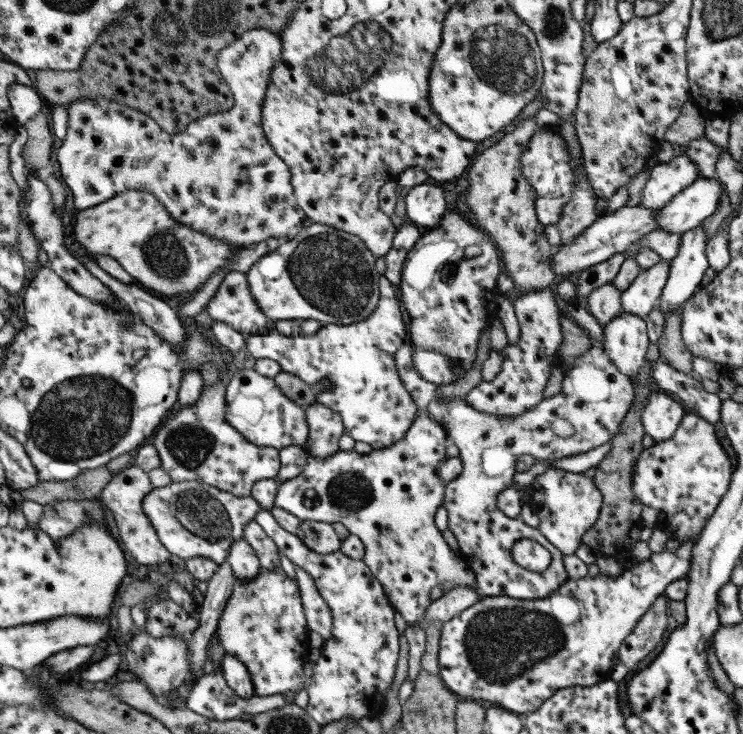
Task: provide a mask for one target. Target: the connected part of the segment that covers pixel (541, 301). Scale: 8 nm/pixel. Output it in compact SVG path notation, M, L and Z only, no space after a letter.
M548 286L541 291L522 293L512 300L520 323L518 341L507 344L501 350L504 360L495 378L492 381L481 381L466 395L465 401L474 410L498 418L515 418L534 408L544 398L542 392L550 378L553 357L558 355L563 341L559 301L554 297L553 287Z

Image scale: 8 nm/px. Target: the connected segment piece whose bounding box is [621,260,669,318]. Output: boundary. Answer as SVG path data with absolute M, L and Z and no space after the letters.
M661 260L658 264L643 270L632 284L622 291L622 308L624 311L644 318L659 306L662 289L669 275L669 264Z

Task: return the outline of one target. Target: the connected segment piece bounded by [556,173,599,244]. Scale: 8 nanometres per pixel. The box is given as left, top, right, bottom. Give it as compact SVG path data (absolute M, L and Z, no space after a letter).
M574 174L572 200L563 208L561 219L557 222L561 234L561 244L572 244L599 217L594 211L597 195L588 181L588 174Z

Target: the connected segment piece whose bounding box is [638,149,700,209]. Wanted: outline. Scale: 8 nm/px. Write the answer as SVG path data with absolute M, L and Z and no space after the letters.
M682 150L667 163L658 163L642 191L638 207L660 209L699 178L698 165Z

